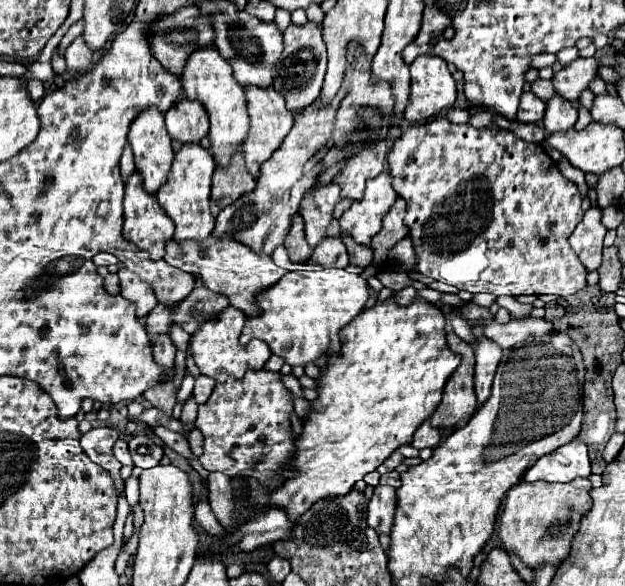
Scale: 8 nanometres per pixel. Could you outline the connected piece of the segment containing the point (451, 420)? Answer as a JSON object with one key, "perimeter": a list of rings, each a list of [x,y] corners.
{"perimeter":[[[447,324],[447,344],[449,348],[463,356],[463,364],[451,374],[451,378],[445,384],[443,400],[437,406],[437,410],[431,416],[431,424],[435,428],[453,428],[461,418],[471,418],[477,410],[477,398],[473,388],[473,366],[475,366],[475,354],[473,348],[463,342]]]}

